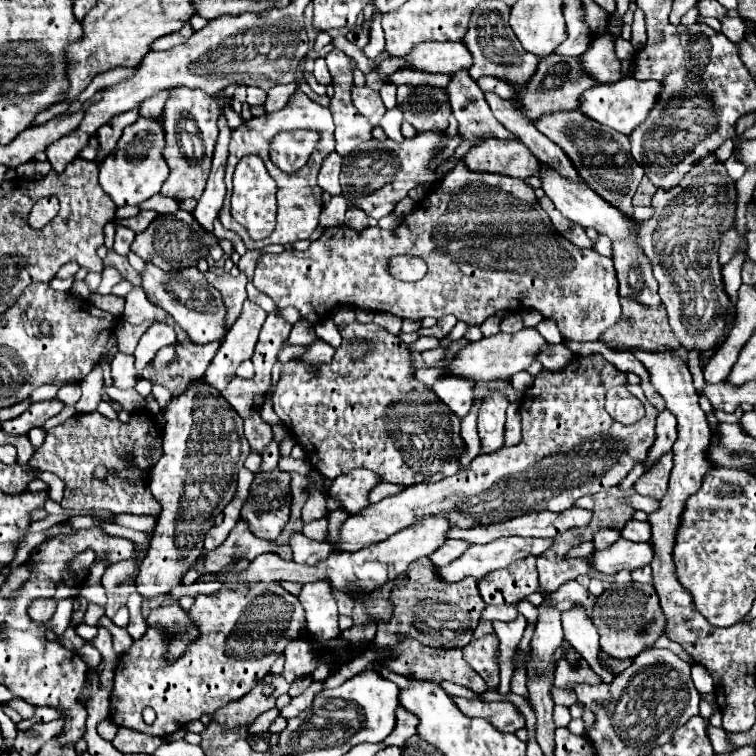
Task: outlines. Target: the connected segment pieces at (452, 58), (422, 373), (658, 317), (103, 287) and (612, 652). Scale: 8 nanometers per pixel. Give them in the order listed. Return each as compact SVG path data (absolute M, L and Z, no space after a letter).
M462 41L446 43L426 43L418 45L410 57L388 57L380 63L380 73L390 75L398 69L426 71L426 73L456 73L460 69L470 69L472 55Z
M422 367L422 369L416 369L416 371L414 371L414 377L418 377L418 381L422 381L426 387L432 387L432 383L442 377L442 369Z
M620 297L620 303L622 317L602 335L602 341L618 341L624 347L644 347L650 351L652 347L660 351L662 347L670 347L668 343L676 343L662 305L658 305L658 309L646 309L646 305L626 301L626 297Z
M104 269L101 274L102 280L98 289L96 289L96 293L102 293L102 295L110 294L112 287L123 280L114 269Z
M626 583L610 585L594 605L592 621L600 633L600 647L614 659L632 659L644 649L654 647L656 639L664 635L666 617L662 617L662 607L658 605L658 595L652 585Z

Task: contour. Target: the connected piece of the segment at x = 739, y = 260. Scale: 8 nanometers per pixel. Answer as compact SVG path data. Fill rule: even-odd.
M736 253L734 261L728 261L722 267L722 281L726 285L726 293L730 293L730 301L738 301L738 285L742 285L740 269L746 259L746 253Z

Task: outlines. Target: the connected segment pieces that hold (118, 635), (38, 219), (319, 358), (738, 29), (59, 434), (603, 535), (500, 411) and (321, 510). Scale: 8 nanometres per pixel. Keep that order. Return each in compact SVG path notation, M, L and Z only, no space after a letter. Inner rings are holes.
M103 616L102 621L102 627L106 627L110 633L112 633L112 637L114 637L114 651L118 653L118 655L122 655L124 651L128 651L130 649L130 645L134 643L132 641L132 637L128 635L128 631L126 629L120 629L120 627L116 627L108 617Z
M50 197L46 201L38 201L32 211L30 211L30 217L28 217L28 223L32 229L40 229L44 227L50 219L54 219L58 213L58 201L56 197Z
M318 339L318 341L314 341L312 345L308 345L306 353L300 355L298 359L300 359L302 363L308 363L310 367L316 367L316 365L320 365L320 363L328 363L332 357L334 357L334 347L330 347L326 341Z
M724 17L722 21L722 33L728 35L728 37L744 37L744 31L746 31L746 25L740 17Z
M78 413L64 421L58 427L52 427L42 443L42 447L32 457L32 467L38 467L40 471L50 471L58 475L64 481L64 509L108 509L112 513L132 513L132 515L152 515L158 517L160 505L152 497L150 487L146 485L148 479L144 479L154 463L162 455L162 435L160 429L154 425L152 417L146 413L132 413L130 423L122 421L110 421L108 417L94 413ZM152 447L152 461L144 457L146 449ZM104 463L110 469L118 471L118 477L112 477L108 473L108 481L102 483L96 477L92 477L94 467Z
M600 529L592 535L592 543L594 543L594 549L606 549L608 545L612 545L614 541L620 539L620 533L614 531L614 529Z
M492 393L480 405L480 415L478 415L478 437L482 443L480 455L490 455L504 447L506 409L508 401L500 393Z
M310 485L310 497L302 509L302 521L304 523L310 523L310 521L316 521L316 519L322 519L326 517L326 505L324 505L324 491L322 487L312 487Z

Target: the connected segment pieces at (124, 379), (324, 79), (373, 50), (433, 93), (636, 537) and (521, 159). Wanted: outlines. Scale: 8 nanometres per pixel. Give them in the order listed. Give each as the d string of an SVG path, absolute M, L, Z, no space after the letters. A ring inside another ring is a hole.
M116 353L112 359L112 383L118 389L134 389L138 375L134 369L134 355L124 355L124 353Z
M316 59L316 67L313 69L313 75L316 77L318 83L322 83L322 85L330 85L330 71L328 71L324 59Z
M375 8L373 12L374 21L370 30L370 41L363 49L370 61L374 61L381 51L385 49L384 32L381 26L382 16L383 14Z
M418 85L406 99L406 105L414 106L410 106L410 112L404 112L404 121L411 123L418 132L444 133L448 129L448 117L452 113L452 107L446 89ZM419 105L427 107L418 108Z
M630 519L624 529L620 531L624 539L634 541L634 543L642 543L642 541L650 541L650 523L642 523L642 521L634 521Z
M486 139L464 155L466 167L478 173L502 173L516 179L526 179L538 173L540 161L526 149L522 141Z

